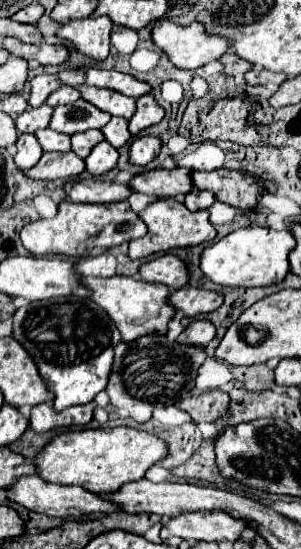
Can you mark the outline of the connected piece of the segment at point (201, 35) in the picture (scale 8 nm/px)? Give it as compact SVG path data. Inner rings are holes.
M167 18L155 22L153 42L171 58L177 68L193 70L205 66L207 62L221 58L231 42L217 34L207 34L205 24L191 22L187 26L179 26Z

